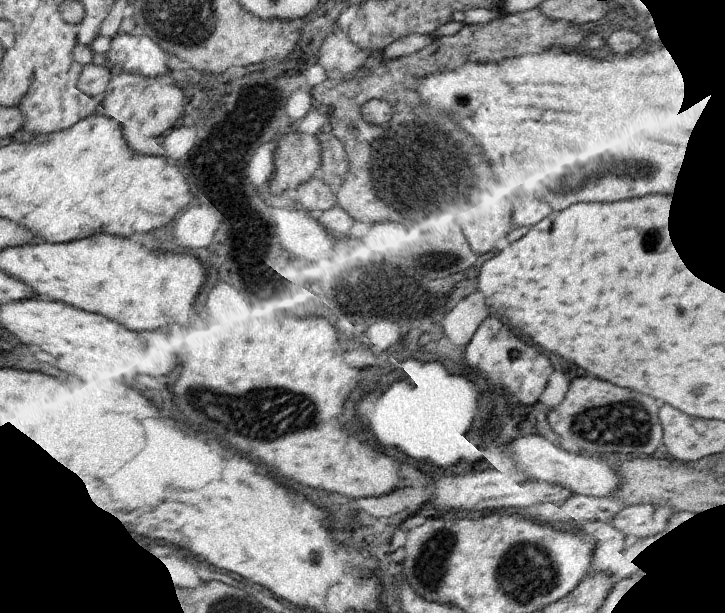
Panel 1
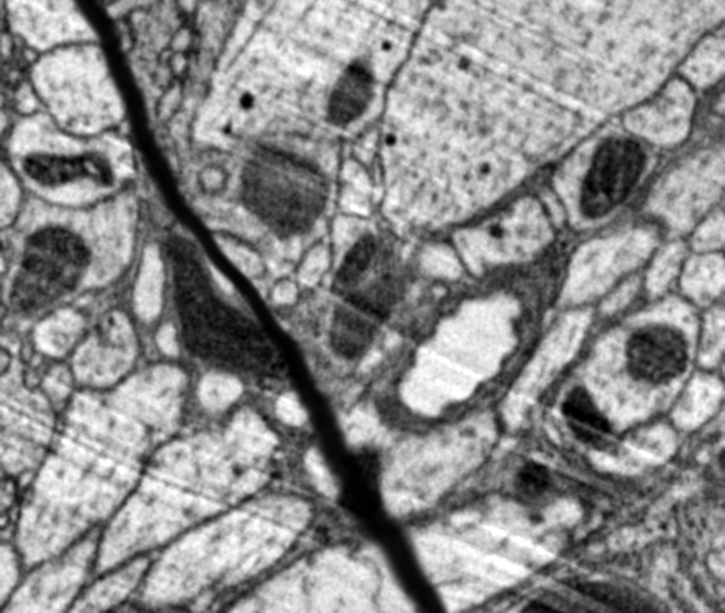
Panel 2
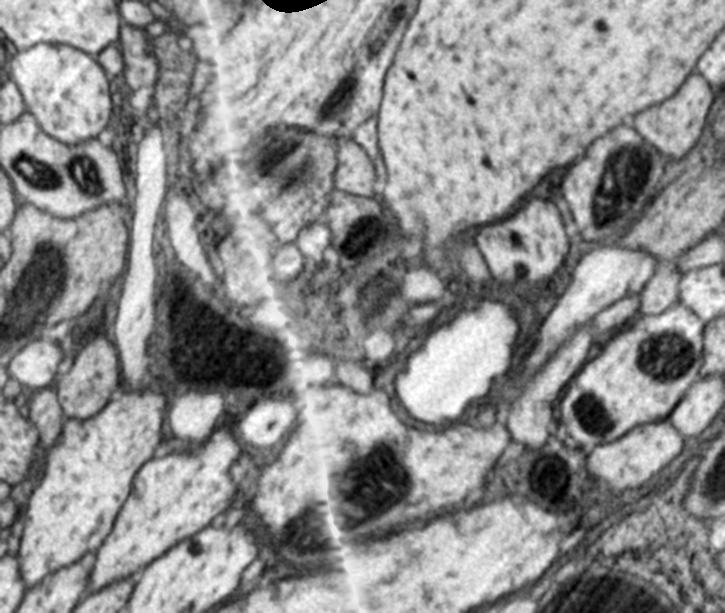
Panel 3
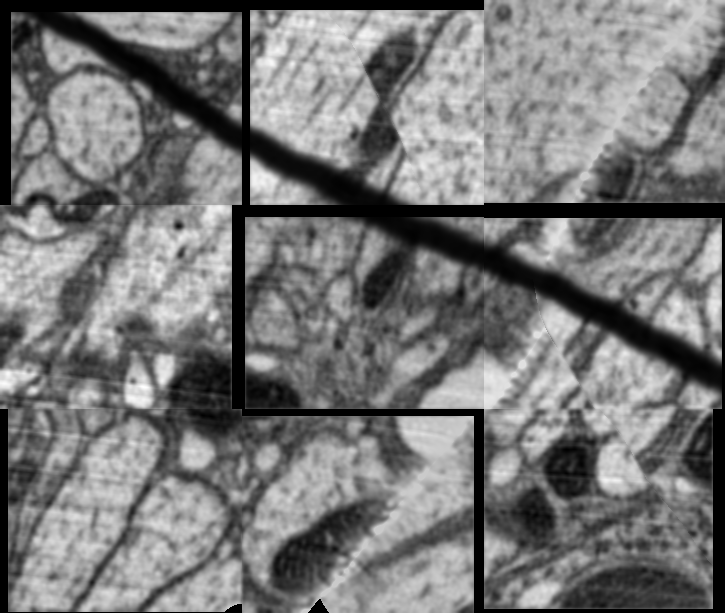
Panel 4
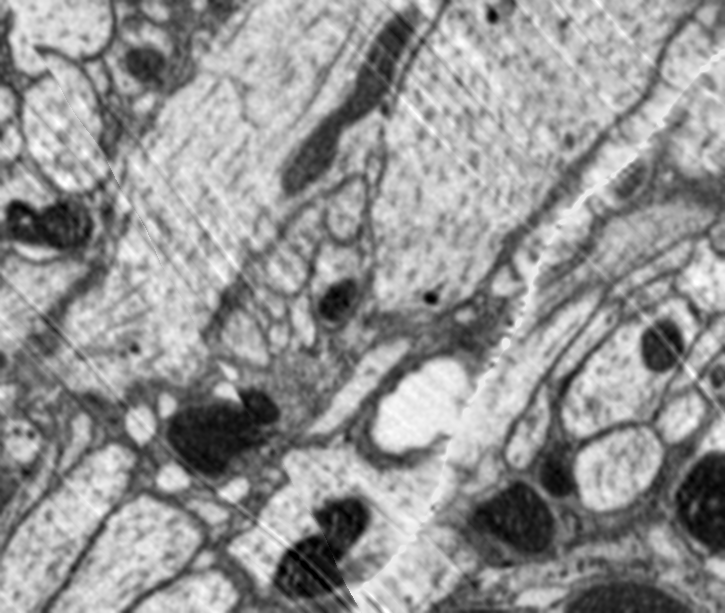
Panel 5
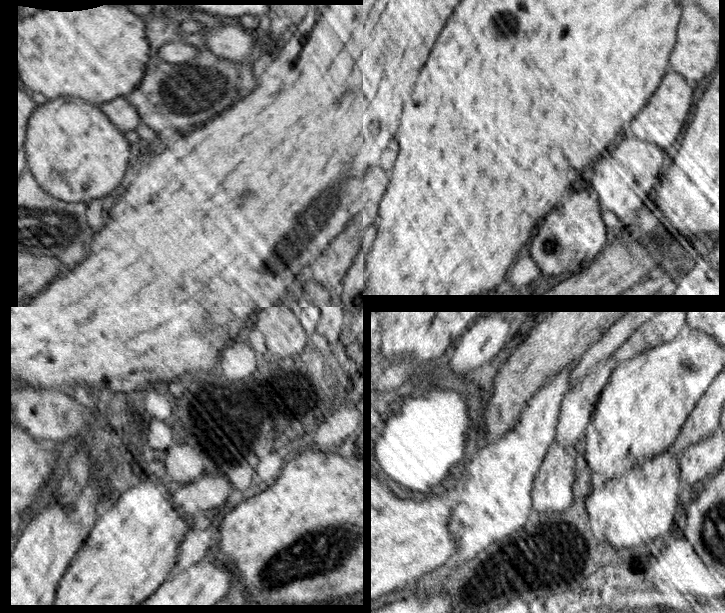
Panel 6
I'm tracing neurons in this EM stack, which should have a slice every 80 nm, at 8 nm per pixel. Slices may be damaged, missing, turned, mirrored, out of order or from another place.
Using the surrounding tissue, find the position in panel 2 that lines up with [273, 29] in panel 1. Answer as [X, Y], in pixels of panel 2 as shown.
[122, 184]

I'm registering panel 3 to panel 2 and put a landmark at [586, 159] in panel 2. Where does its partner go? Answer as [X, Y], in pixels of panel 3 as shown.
[593, 159]

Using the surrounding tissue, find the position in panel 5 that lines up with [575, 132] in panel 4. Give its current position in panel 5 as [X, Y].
[585, 113]

